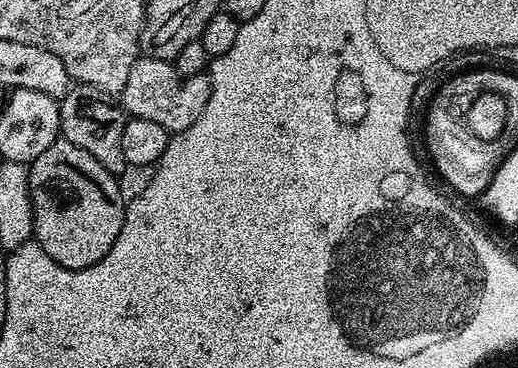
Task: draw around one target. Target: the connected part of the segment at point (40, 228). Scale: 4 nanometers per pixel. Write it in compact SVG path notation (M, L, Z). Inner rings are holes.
M59 138L51 149L46 149L35 157L35 161L28 164L29 172L29 196L33 206L33 234L35 241L45 252L59 265L67 269L87 269L95 265L115 245L115 237L125 224L125 209L127 206L126 196L121 196L121 187L118 176L112 175L87 149L79 149L71 141Z

